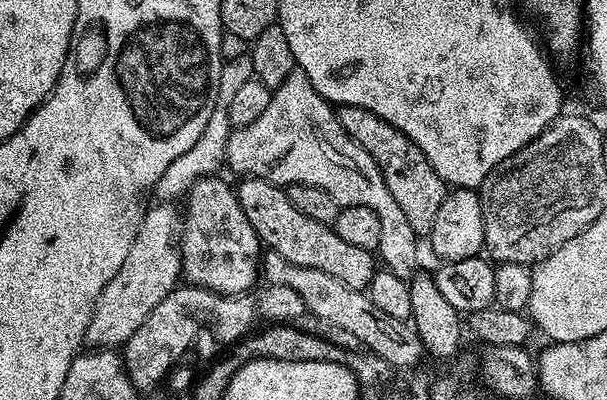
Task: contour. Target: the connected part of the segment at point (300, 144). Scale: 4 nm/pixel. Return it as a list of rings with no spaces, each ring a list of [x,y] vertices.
[[[295,69],[288,73],[287,79],[272,91],[268,101],[268,109],[252,121],[252,125],[235,127],[231,130],[227,141],[226,162],[227,168],[235,171],[235,176],[263,179],[269,183],[277,183],[285,189],[294,183],[300,185],[316,185],[316,189],[325,189],[331,197],[336,197],[339,208],[352,205],[364,205],[364,209],[372,209],[376,217],[380,217],[380,245],[377,254],[382,255],[385,270],[396,273],[396,277],[404,280],[414,278],[418,267],[418,243],[420,236],[412,229],[408,216],[396,205],[388,185],[384,181],[384,173],[376,165],[370,154],[357,143],[340,125],[337,110],[308,81],[302,71]]]

